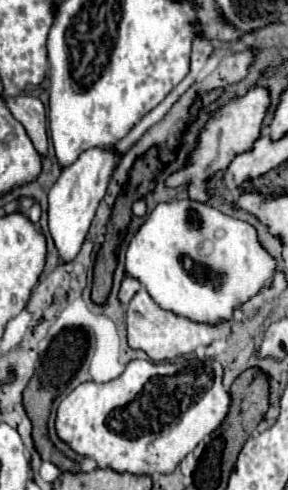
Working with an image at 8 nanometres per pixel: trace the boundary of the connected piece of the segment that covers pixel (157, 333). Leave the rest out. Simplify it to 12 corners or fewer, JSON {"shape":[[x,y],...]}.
{"shape":[[145,289],[127,305],[127,341],[169,361],[231,335],[243,313],[195,323]]}

